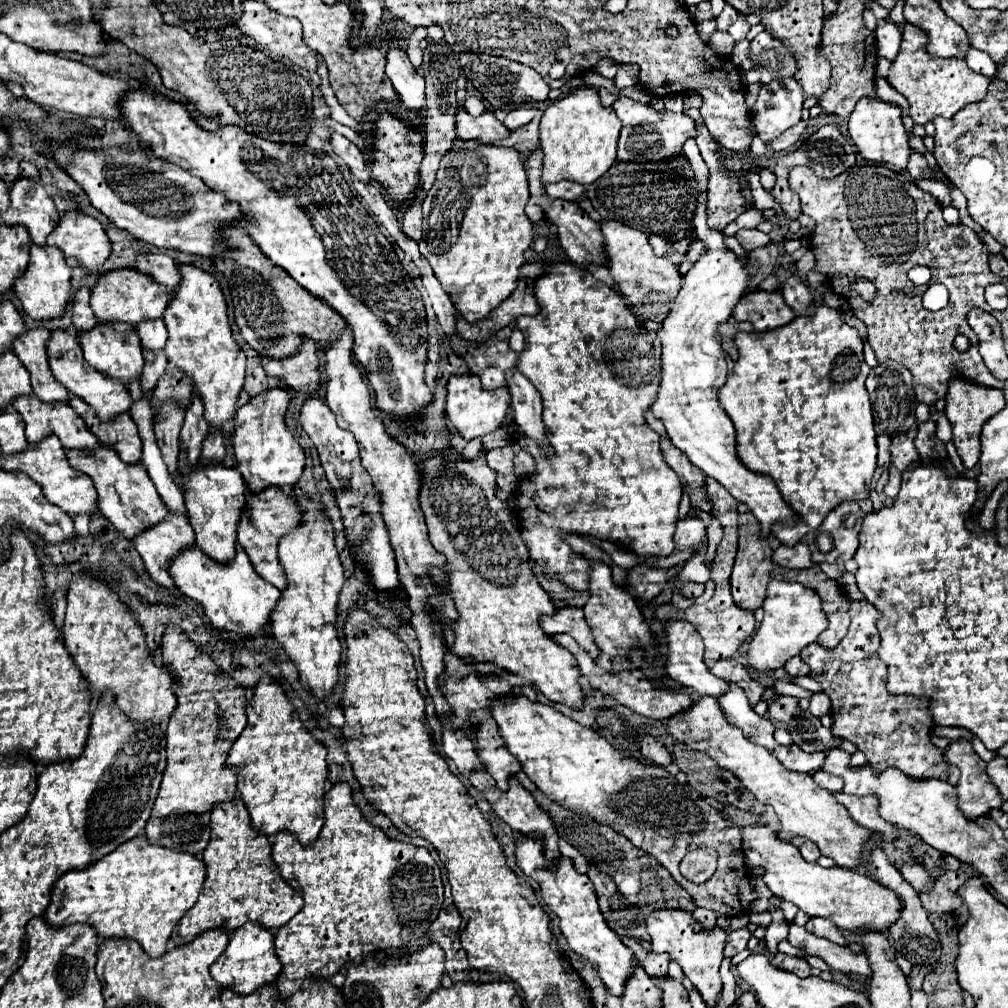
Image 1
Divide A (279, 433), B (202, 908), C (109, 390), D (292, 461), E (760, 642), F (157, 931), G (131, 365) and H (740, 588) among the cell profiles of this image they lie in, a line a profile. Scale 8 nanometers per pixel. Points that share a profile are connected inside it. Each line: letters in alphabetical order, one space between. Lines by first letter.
A D
B
C
E
F
G
H

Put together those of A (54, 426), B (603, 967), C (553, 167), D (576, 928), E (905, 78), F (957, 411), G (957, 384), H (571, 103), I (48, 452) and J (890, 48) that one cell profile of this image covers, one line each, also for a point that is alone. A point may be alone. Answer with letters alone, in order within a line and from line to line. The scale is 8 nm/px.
A
B D
C H
E
F G
I
J

